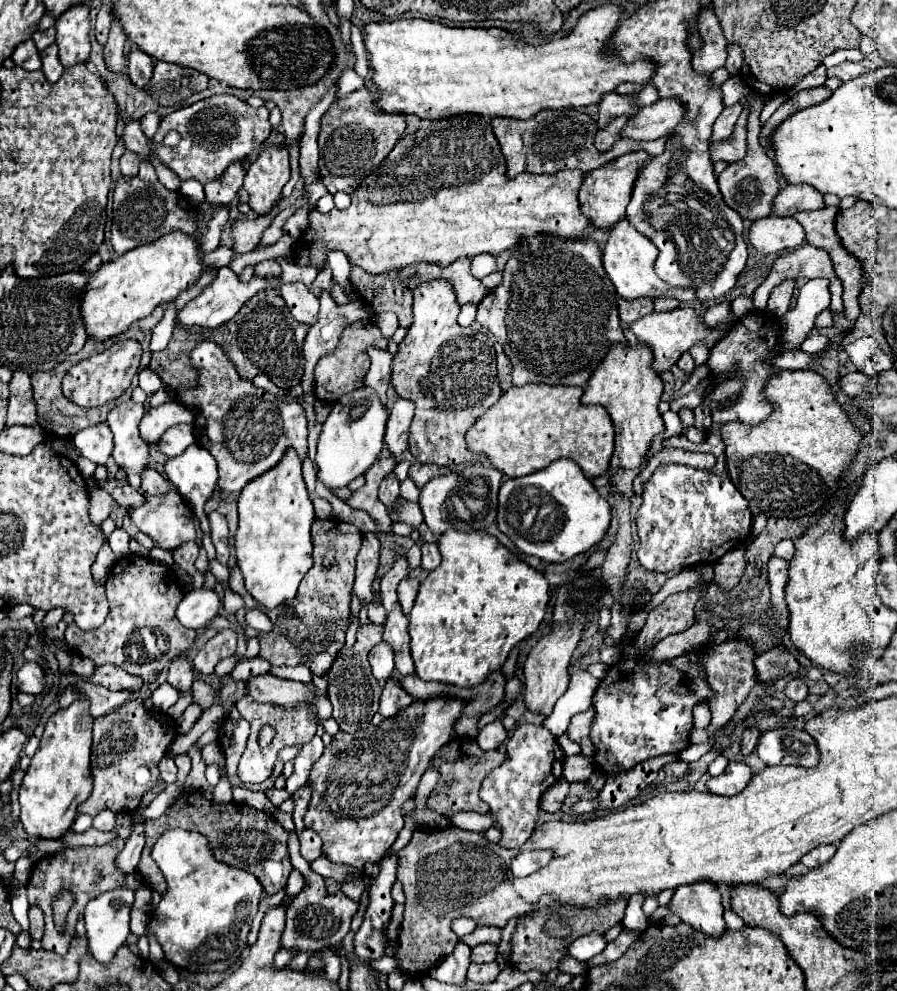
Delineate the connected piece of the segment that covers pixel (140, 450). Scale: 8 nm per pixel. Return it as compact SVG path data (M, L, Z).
M132 400L118 404L108 414L108 426L114 432L114 460L126 472L128 482L138 492L146 494L140 486L140 472L148 464L148 444L138 434L138 424L144 416L144 404Z

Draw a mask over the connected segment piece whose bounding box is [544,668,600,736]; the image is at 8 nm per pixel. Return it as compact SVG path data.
M584 668L570 670L570 686L564 692L564 696L558 698L556 708L550 714L550 718L544 720L544 726L552 730L554 736L560 736L562 732L566 732L570 718L592 706L592 696L598 684L600 680L588 674Z

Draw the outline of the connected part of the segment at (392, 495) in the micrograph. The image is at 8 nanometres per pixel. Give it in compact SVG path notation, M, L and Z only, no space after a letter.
M395 476L382 480L378 498L385 506L392 506L392 503L399 497L400 483Z

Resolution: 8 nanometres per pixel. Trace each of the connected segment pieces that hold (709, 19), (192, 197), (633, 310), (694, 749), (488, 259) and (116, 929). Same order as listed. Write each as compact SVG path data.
M712 4L700 10L698 34L702 40L702 48L692 56L692 66L696 72L712 74L716 68L724 66L726 62L726 38L722 34Z
M184 180L184 182L182 182L180 192L182 192L182 196L184 196L184 198L188 198L194 206L200 206L200 204L206 200L202 184L198 184L196 180Z
M636 298L636 300L620 300L620 320L624 324L632 324L638 318L650 314L654 310L654 302L650 298Z
M712 738L706 743L690 744L685 750L679 753L679 758L687 763L698 761L704 754L709 752L714 745Z
M478 254L472 258L470 270L476 279L481 280L484 276L497 271L497 263L492 254Z
M120 886L116 890L110 890L106 894L96 896L88 902L84 920L86 920L86 936L88 936L88 950L96 956L98 962L110 962L112 956L120 946L124 946L128 938L128 920L130 920L130 908L134 904L134 890Z

